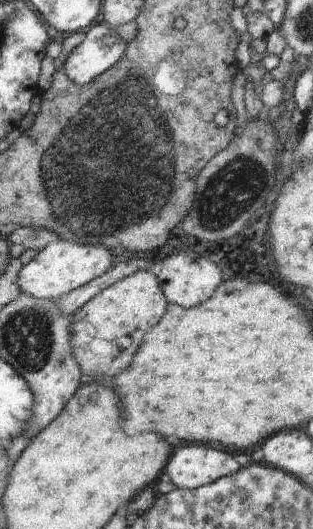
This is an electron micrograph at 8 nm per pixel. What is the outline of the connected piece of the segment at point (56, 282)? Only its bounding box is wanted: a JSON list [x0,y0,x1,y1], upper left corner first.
[19,239,117,299]

